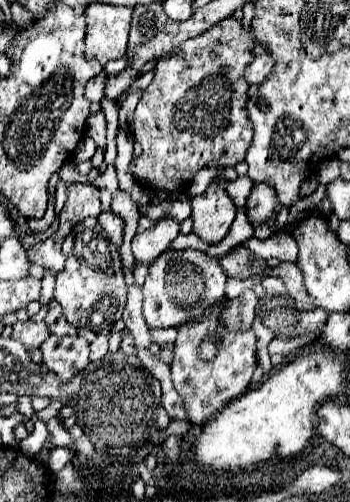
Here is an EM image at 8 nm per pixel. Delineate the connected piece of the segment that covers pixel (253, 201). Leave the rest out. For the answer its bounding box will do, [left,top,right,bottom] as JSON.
[246,183,277,227]

